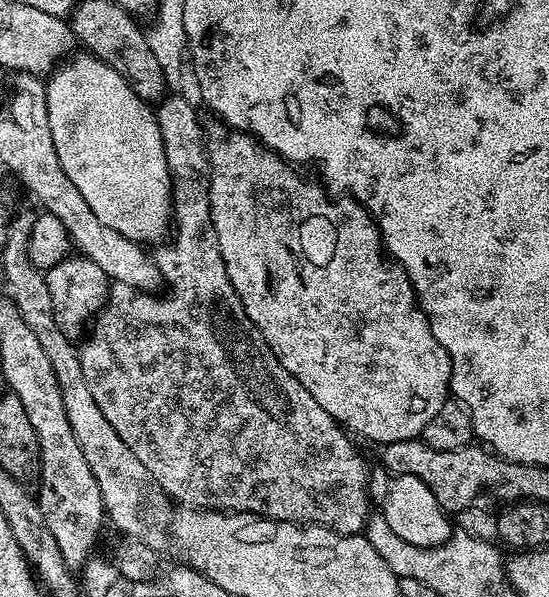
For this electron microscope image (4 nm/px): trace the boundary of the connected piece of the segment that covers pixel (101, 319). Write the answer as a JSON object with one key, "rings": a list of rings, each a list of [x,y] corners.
{"rings":[[[169,98],[161,107],[159,105],[156,107],[155,113],[163,136],[163,148],[167,152],[167,164],[173,181],[173,220],[171,223],[172,234],[174,233],[173,242],[166,241],[158,245],[157,254],[155,252],[155,261],[164,285],[166,287],[169,285],[169,295],[166,298],[156,298],[159,297],[156,293],[136,290],[135,287],[128,287],[127,284],[121,282],[114,281],[110,285],[109,296],[104,306],[92,319],[93,335],[89,339],[86,337],[79,346],[83,376],[87,379],[87,388],[91,388],[91,397],[95,399],[95,404],[99,404],[103,416],[107,416],[111,428],[119,432],[119,440],[123,440],[123,444],[127,444],[127,448],[135,452],[135,460],[139,460],[139,464],[147,468],[150,476],[174,503],[181,502],[177,504],[185,508],[260,514],[263,518],[273,518],[277,522],[316,524],[325,526],[336,534],[361,534],[365,523],[371,517],[370,467],[365,466],[364,458],[353,447],[354,439],[330,414],[323,412],[323,408],[319,408],[319,403],[315,401],[315,396],[311,396],[311,392],[307,392],[307,388],[303,388],[303,384],[299,384],[299,380],[295,380],[291,372],[287,372],[287,368],[279,364],[267,340],[263,340],[259,328],[255,328],[251,316],[247,316],[227,276],[227,268],[219,252],[219,236],[215,236],[215,228],[211,220],[207,134],[201,131],[201,126],[197,123],[197,114],[193,111],[192,104],[185,98]]]}

